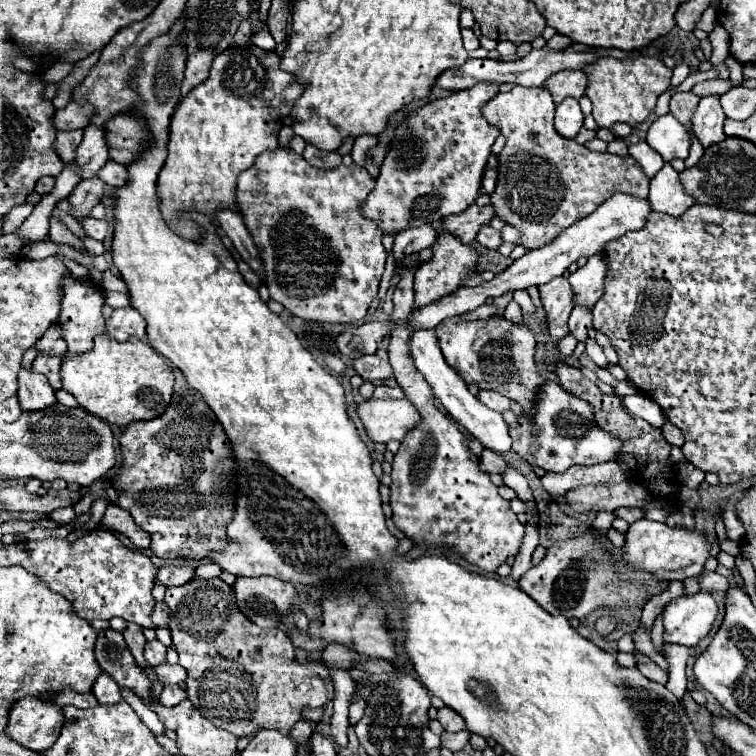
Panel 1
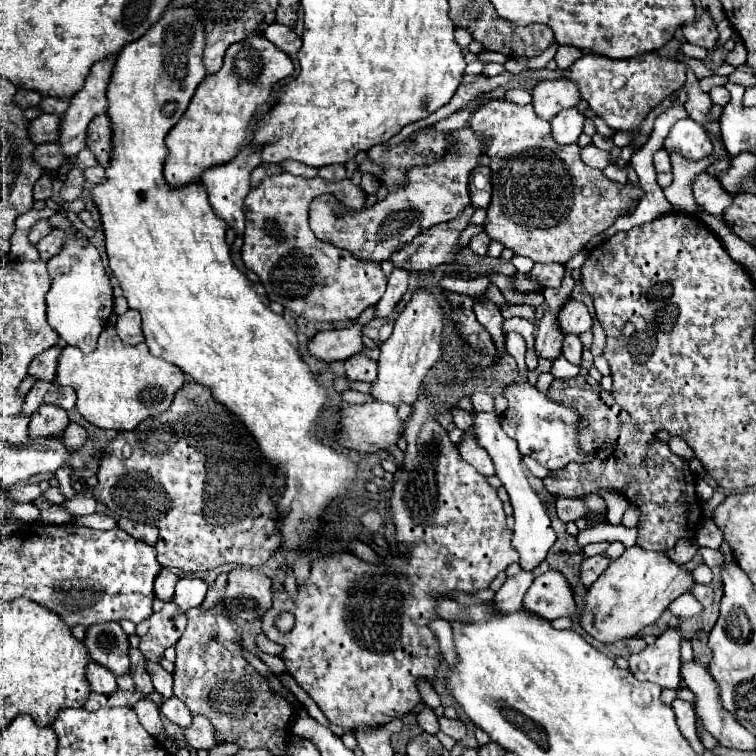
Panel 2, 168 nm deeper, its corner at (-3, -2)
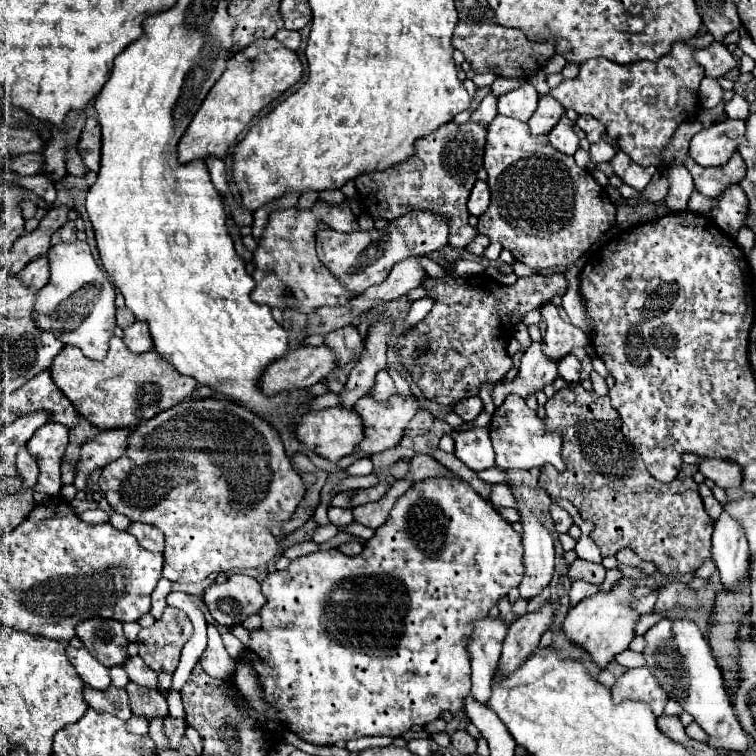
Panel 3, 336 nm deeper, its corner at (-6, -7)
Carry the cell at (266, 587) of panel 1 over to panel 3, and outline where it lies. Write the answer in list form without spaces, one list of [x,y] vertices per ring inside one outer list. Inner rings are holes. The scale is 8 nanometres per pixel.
[[[231,575],[225,583],[213,583],[203,591],[203,601],[219,625],[243,623],[265,605],[261,585],[249,575]]]

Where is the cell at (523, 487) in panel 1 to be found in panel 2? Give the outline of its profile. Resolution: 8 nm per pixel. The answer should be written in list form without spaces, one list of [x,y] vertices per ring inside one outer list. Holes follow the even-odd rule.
[[[472,410],[472,430],[476,436],[476,442],[490,454],[494,466],[496,466],[496,476],[502,480],[502,486],[508,490],[510,494],[510,502],[514,508],[514,538],[512,544],[514,548],[520,552],[520,566],[524,570],[532,570],[536,568],[548,554],[550,546],[556,540],[556,534],[550,526],[550,518],[544,510],[542,500],[538,498],[538,494],[532,490],[532,486],[528,484],[524,472],[522,472],[522,454],[518,452],[514,440],[510,440],[510,436],[506,436],[506,432],[502,430],[500,424],[500,416],[496,412],[474,412]]]

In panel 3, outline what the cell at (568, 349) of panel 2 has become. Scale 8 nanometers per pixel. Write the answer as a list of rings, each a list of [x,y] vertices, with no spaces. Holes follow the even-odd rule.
[[[567,355],[567,357],[563,357],[559,361],[559,377],[565,379],[565,383],[567,383],[569,389],[579,383],[579,373],[581,373],[581,363],[579,363],[577,357]]]

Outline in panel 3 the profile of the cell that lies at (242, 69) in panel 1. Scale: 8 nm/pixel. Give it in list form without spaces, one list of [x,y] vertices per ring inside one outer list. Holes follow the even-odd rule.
[[[261,39],[247,45],[231,57],[227,71],[219,77],[215,87],[205,97],[199,113],[193,117],[185,135],[179,141],[179,161],[191,163],[195,159],[217,157],[223,159],[249,121],[271,101],[283,95],[303,75],[303,65],[295,51],[287,49],[277,39]]]

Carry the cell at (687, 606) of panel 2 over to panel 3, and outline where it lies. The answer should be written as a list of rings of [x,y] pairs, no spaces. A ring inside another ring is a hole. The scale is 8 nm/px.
[[[666,612],[642,615],[635,627],[635,636],[644,635],[657,621],[666,615]]]

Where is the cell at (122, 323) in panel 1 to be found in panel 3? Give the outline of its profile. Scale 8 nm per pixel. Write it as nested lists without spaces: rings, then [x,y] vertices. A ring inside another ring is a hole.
[[[137,321],[131,327],[127,327],[123,341],[133,353],[147,353],[153,349],[153,339],[145,321]]]

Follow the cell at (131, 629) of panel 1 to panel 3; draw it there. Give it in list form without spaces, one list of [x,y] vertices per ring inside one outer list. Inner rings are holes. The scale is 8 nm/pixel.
[[[129,683],[127,695],[129,695],[133,715],[141,715],[145,719],[155,719],[155,717],[163,719],[167,715],[167,701],[165,701],[165,695],[161,691],[139,689],[137,685]]]

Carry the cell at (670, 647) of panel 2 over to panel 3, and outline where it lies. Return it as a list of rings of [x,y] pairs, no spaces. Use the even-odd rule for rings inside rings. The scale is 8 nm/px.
[[[637,667],[637,669],[625,671],[611,687],[611,693],[617,703],[621,703],[623,699],[649,703],[655,717],[659,717],[663,713],[663,707],[667,703],[665,691],[661,689],[661,685],[655,679],[651,679],[651,671],[647,667]]]

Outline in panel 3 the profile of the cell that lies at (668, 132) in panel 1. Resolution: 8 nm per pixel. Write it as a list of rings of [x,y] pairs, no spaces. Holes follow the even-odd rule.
[[[723,119],[691,139],[689,155],[701,167],[725,165],[739,145],[745,145],[745,121]]]

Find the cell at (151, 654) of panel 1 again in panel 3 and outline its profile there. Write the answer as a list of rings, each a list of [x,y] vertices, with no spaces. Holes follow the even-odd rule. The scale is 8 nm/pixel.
[[[165,607],[165,613],[155,625],[141,629],[137,637],[139,655],[155,673],[175,673],[181,649],[193,635],[189,617],[175,607]]]

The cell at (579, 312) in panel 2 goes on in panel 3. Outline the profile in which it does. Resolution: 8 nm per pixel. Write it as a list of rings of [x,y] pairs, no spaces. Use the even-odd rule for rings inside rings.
[[[553,303],[543,305],[541,315],[547,321],[547,333],[545,333],[545,339],[541,341],[541,349],[553,361],[559,361],[561,357],[565,357],[573,347],[589,345],[589,337],[579,327],[565,323],[559,317],[557,307]]]

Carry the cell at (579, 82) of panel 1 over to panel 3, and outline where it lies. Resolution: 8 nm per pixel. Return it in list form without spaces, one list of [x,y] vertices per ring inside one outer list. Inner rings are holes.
[[[551,95],[549,97],[541,97],[537,111],[531,115],[531,119],[527,123],[531,133],[533,135],[547,135],[557,125],[557,121],[561,119],[563,111],[565,109],[561,107],[561,103],[557,99],[553,99]]]

